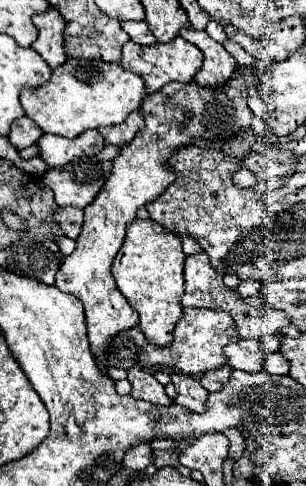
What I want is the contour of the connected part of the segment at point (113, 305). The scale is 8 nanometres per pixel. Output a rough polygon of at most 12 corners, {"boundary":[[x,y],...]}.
{"boundary":[[241,66],[221,86],[171,82],[121,146],[55,280],[83,302],[91,352],[137,326],[111,278],[127,224],[197,138],[249,128]]}

